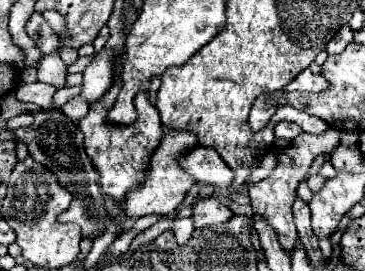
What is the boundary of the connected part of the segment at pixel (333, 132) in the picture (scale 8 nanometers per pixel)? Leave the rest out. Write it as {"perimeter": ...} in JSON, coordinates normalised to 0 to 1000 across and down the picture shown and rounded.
{"perimeter":[[[901,472],[890,491],[855,498],[844,491],[825,491],[803,520],[808,535],[770,550],[764,565],[764,601],[748,624],[742,653],[699,675],[682,690],[682,734],[688,734],[688,764],[693,764],[693,801],[704,808],[726,808],[748,852],[764,875],[770,911],[797,941],[808,904],[814,904],[814,852],[808,852],[808,823],[803,823],[803,742],[808,742],[808,705],[819,690],[819,675],[830,661],[841,661],[847,646],[847,616],[858,601],[858,587],[877,568],[904,572],[907,557],[929,531],[929,480]]]}

